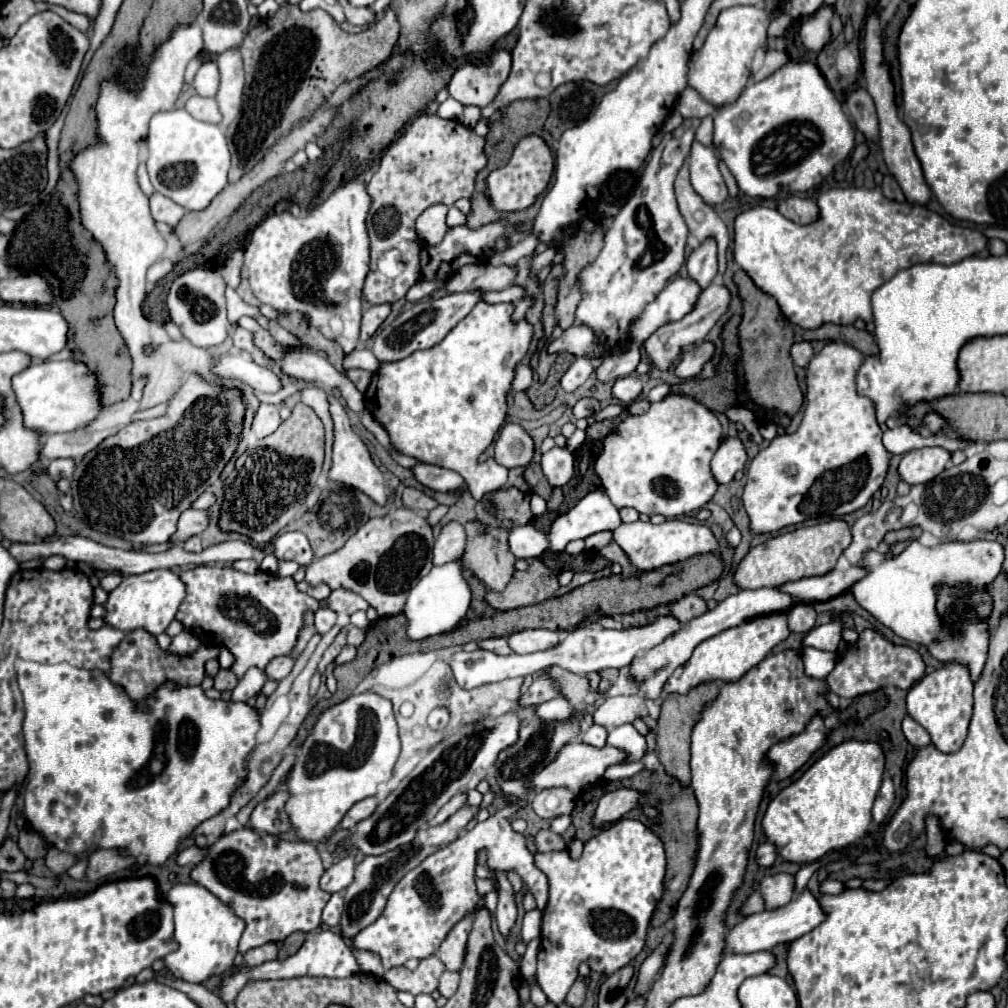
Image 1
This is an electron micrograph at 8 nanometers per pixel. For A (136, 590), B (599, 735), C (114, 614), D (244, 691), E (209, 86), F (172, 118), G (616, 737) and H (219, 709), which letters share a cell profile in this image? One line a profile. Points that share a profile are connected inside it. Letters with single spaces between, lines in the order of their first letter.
A C
B
D
E
F
G
H

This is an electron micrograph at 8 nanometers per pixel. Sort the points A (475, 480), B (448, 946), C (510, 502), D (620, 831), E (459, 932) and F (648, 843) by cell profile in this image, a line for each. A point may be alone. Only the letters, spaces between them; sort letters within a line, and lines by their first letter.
A
B E
C
D F

